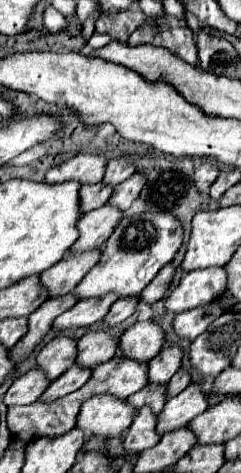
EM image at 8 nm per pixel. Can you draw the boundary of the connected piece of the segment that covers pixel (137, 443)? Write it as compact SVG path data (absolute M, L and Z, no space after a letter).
M141 408L131 422L131 428L125 432L123 448L139 454L147 448L153 448L157 442L159 436L155 434L155 414L149 408Z

